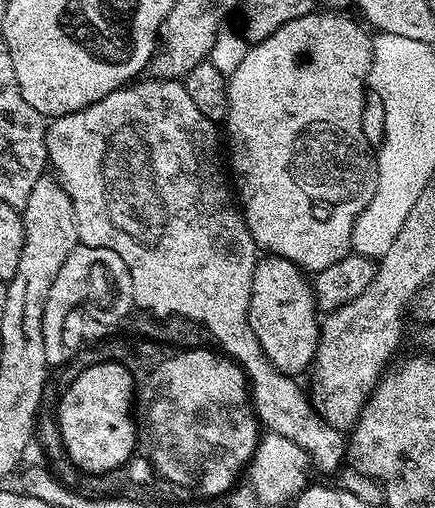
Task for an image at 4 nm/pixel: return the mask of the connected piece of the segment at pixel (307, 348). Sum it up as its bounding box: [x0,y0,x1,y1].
[248,255,320,375]

